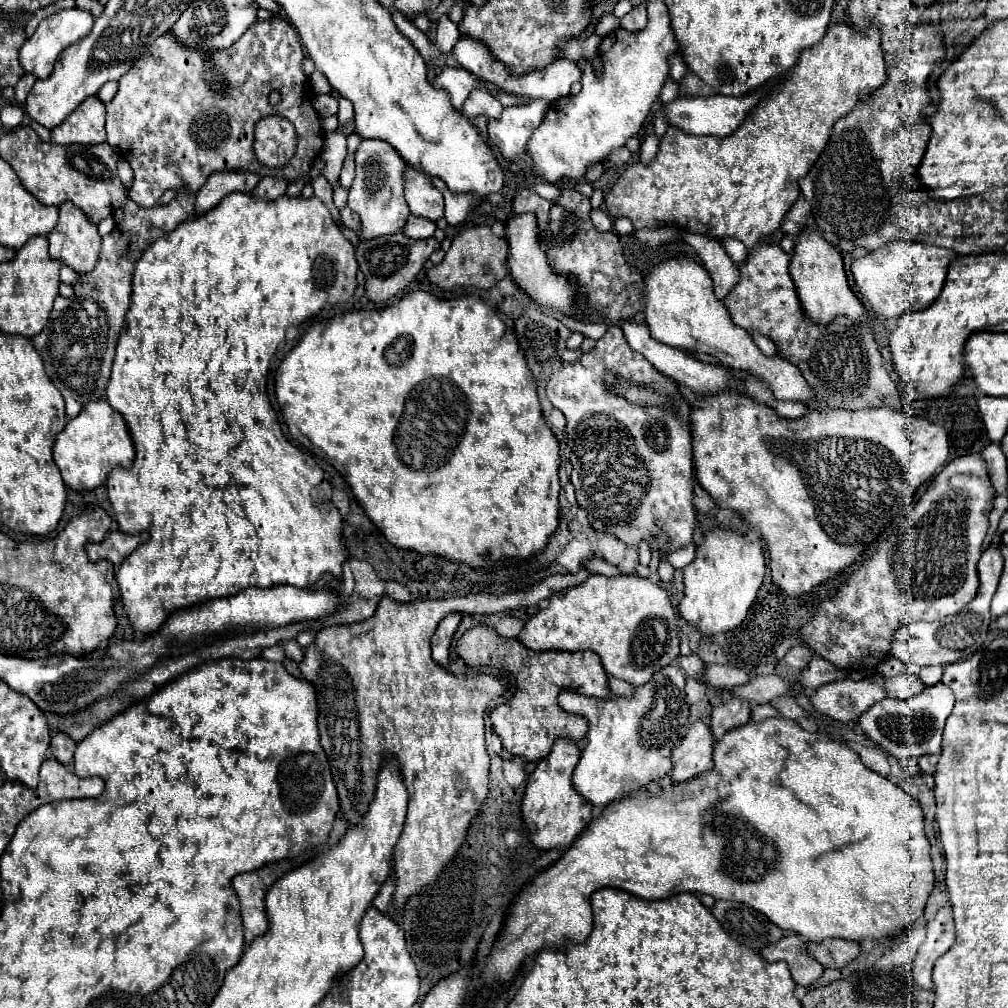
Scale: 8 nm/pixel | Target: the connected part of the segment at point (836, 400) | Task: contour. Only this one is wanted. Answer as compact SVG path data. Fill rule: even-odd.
M760 245L748 255L748 259L738 267L740 269L738 285L724 299L724 305L728 307L732 321L746 331L760 331L762 335L766 335L778 347L776 355L790 361L802 371L804 379L814 389L814 399L806 403L810 409L822 411L828 407L828 409L854 411L854 409L890 407L900 411L902 409L900 393L896 389L896 383L890 377L890 371L886 369L884 357L874 339L874 329L870 325L852 321L848 317L836 317L834 321L828 323L828 327L808 319L798 301L794 281L788 273L788 263L790 263L790 255L784 253L780 245Z

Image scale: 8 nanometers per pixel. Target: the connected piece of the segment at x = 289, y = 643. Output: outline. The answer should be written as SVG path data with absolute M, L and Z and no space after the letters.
M294 639L282 641L279 644L284 649L287 658L292 659L297 663L300 663L303 660L303 650Z

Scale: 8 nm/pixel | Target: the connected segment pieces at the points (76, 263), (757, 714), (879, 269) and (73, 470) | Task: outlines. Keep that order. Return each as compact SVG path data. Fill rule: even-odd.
M72 203L60 205L60 219L48 235L50 257L84 275L94 269L100 253L98 229Z
M756 705L752 709L752 721L764 721L768 717L776 717L778 711L772 705Z
M892 241L860 259L854 259L852 275L860 295L870 303L870 307L878 315L892 319L932 305L942 291L946 271L952 259L956 259L956 253L952 249L942 249L924 243Z
M90 401L78 417L70 419L66 429L54 443L54 463L58 465L64 483L74 491L92 491L102 485L114 467L132 467L134 445L128 427L120 413L108 401Z

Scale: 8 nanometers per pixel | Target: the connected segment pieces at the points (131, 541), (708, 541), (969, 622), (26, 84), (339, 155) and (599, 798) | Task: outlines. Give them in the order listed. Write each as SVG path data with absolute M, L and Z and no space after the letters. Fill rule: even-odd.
M116 531L116 533L108 533L102 543L88 543L86 553L88 553L90 561L106 559L118 567L142 543L144 543L144 539L140 533L128 535L128 533Z
M714 527L704 535L702 545L698 545L696 559L684 567L686 589L678 613L704 637L732 631L746 619L764 581L764 573L766 561L760 543L748 543L746 537L730 529Z
M990 545L980 561L978 561L978 573L980 573L980 589L976 599L972 599L956 617L946 617L940 621L918 621L904 625L896 629L894 641L892 641L892 657L902 659L906 665L918 665L918 667L930 667L930 665L950 665L956 661L962 661L976 653L976 649L984 647L986 635L988 635L988 625L990 625L990 601L994 597L994 591L1000 581L1002 573L1002 553L998 545Z
M24 75L24 77L18 81L18 85L14 87L14 91L16 91L16 103L18 103L18 105L24 105L26 95L30 93L34 81L36 81L36 77L32 77L32 75Z
M350 123L346 127L344 133L340 131L334 131L334 133L326 133L326 143L324 143L324 151L322 151L322 161L326 165L326 179L330 185L336 185L338 183L338 177L340 177L340 169L342 169L342 163L346 159L346 137L354 133L354 123Z
M668 665L660 669L652 681L640 685L634 693L632 699L626 697L612 697L608 701L604 699L594 699L594 697L584 697L580 693L572 691L562 691L558 697L558 705L566 713L576 713L582 715L588 721L588 737L586 745L582 747L580 761L574 769L572 781L574 789L582 793L582 797L592 803L594 807L604 807L616 799L622 799L626 795L632 795L636 791L656 791L658 781L672 771L672 761L670 753L672 749L680 743L680 727L686 725L688 719L688 703L686 703L686 693L684 693L684 675L676 665Z

